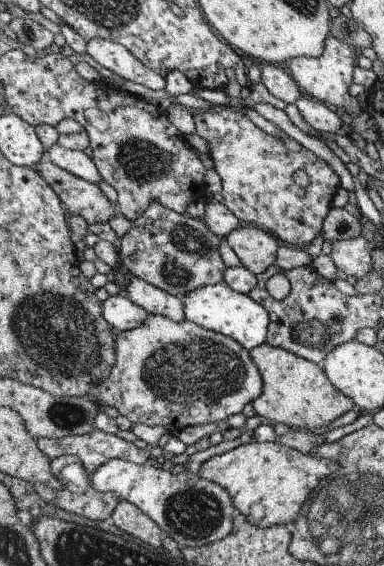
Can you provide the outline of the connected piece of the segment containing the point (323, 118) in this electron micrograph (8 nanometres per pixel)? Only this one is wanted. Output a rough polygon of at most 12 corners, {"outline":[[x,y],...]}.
{"outline":[[307,95],[295,104],[320,132],[335,132],[347,121],[339,111]]}

